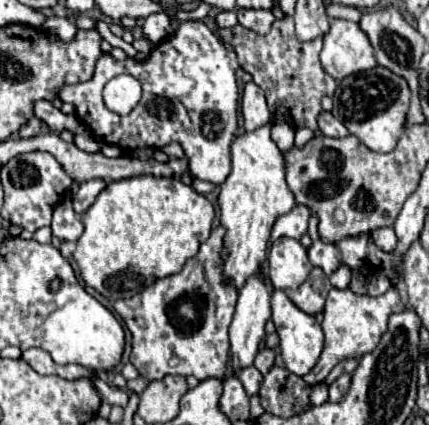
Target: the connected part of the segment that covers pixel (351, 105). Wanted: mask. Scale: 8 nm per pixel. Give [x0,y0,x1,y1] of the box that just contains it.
[332,65,410,153]

